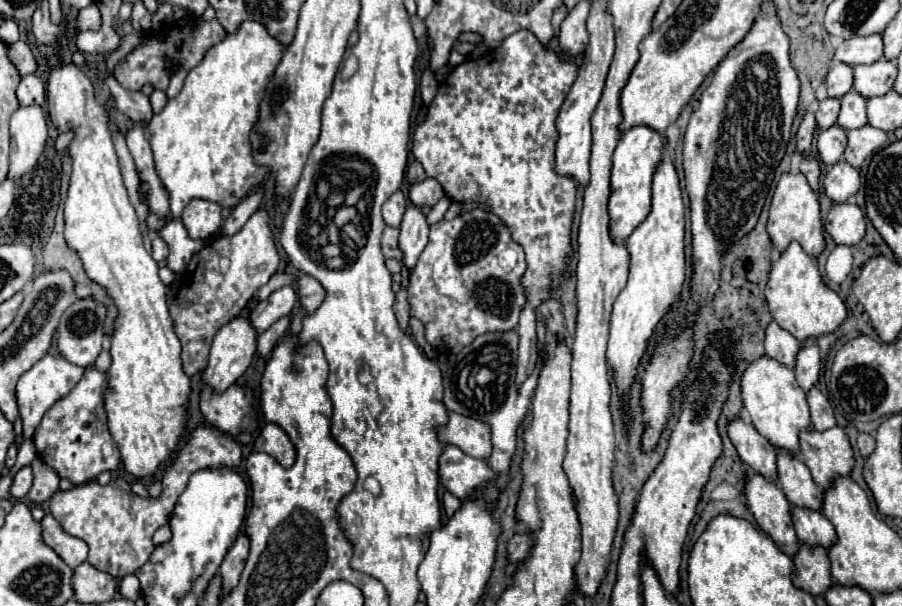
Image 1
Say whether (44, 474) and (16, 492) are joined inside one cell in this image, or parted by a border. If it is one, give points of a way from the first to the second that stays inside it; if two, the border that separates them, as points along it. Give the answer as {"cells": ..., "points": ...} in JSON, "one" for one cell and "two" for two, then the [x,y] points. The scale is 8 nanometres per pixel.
{"cells":"two","points":[[25,500],[27,494],[29,493],[29,490],[31,490],[31,488],[33,487],[34,476],[31,465]]}

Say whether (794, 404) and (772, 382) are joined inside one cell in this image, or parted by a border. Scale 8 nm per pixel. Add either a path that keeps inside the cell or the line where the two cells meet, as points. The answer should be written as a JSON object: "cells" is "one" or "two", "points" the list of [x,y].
{"cells":"one","points":[[784,390]]}

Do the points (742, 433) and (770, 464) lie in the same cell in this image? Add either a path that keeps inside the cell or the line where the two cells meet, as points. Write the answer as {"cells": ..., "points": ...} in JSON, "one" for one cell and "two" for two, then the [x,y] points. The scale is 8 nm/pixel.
{"cells":"one","points":[[747,434],[761,452]]}

